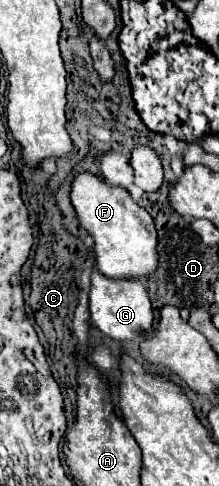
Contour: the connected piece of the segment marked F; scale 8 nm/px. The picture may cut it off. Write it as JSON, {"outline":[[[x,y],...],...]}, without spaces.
{"outline":[[[90,173],[76,175],[72,183],[72,205],[80,225],[94,237],[98,271],[110,279],[144,279],[158,269],[158,239],[154,219],[130,197],[128,191],[104,183]]]}

